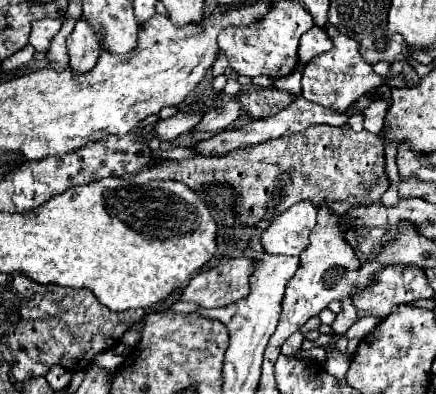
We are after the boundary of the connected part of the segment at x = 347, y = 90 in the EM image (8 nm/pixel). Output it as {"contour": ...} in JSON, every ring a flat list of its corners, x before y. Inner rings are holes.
{"contour":[[329,26,329,32,333,36,333,50,321,54,321,56,315,56,305,72,303,72,303,98,315,102,315,104,321,104,325,108,333,108,333,110,345,110,349,108,349,104,353,104,353,100,357,100,357,96,363,96,365,92,373,92,377,90,385,78,375,74,373,68,361,58,359,54,359,44,349,38,349,36,341,36,333,26]]}

